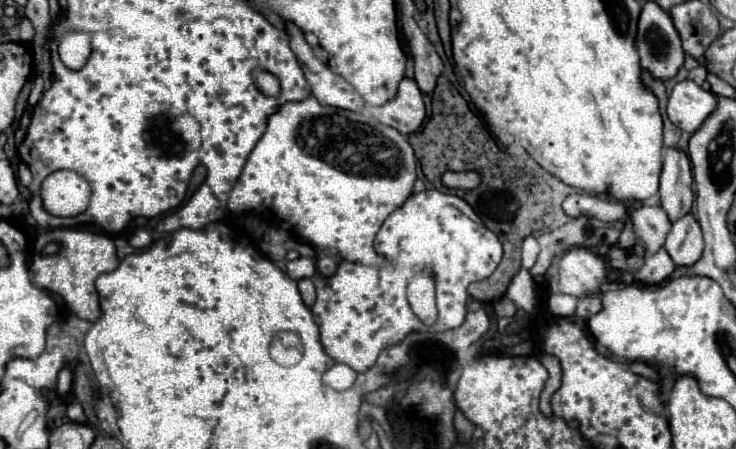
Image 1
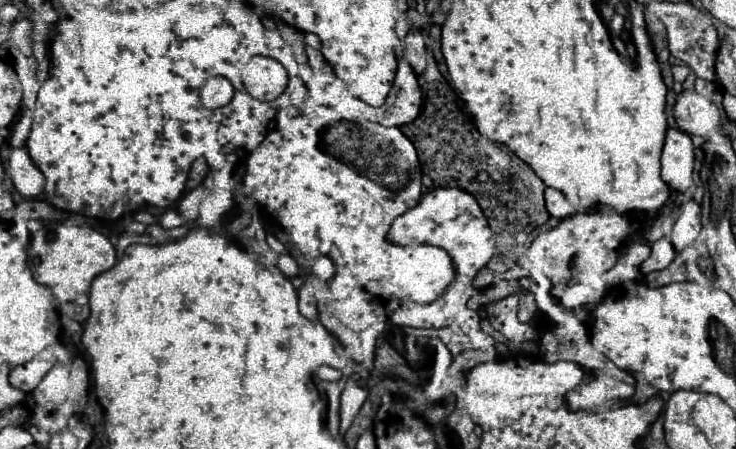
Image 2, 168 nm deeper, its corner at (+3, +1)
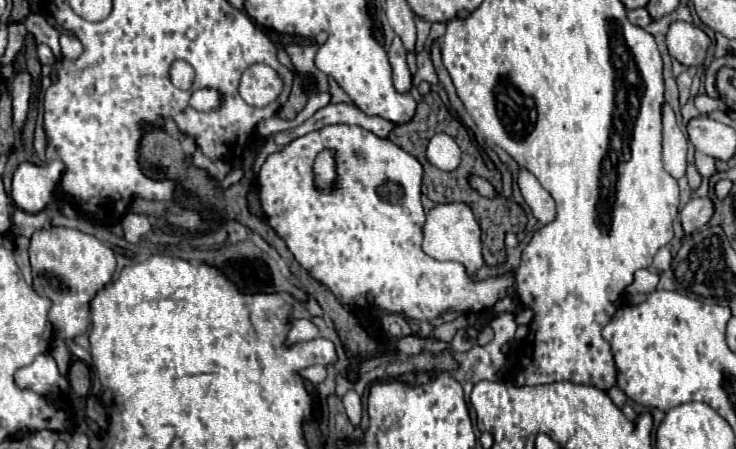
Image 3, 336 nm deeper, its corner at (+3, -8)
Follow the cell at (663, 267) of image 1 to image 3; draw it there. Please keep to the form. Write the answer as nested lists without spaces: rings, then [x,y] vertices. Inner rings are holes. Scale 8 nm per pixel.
[[[661,247],[661,249],[657,251],[655,259],[653,259],[653,269],[655,269],[657,273],[663,273],[663,271],[667,271],[669,267],[671,267],[671,253],[669,253],[667,247]]]

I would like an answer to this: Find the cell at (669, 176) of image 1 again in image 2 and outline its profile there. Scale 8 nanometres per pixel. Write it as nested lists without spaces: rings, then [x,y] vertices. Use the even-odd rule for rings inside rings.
[[[671,128],[667,130],[665,146],[661,152],[661,178],[669,184],[671,190],[685,192],[691,184],[695,164],[695,146],[691,136]]]

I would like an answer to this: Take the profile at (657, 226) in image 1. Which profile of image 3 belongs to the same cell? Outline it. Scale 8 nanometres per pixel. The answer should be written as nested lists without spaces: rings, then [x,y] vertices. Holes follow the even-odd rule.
[[[521,169],[517,183],[519,183],[521,195],[523,195],[523,199],[527,201],[527,205],[531,207],[533,215],[535,215],[543,225],[555,221],[555,217],[557,217],[555,201],[553,201],[553,197],[539,185],[539,181],[535,179],[535,175],[533,175],[533,173],[527,173],[527,169]]]

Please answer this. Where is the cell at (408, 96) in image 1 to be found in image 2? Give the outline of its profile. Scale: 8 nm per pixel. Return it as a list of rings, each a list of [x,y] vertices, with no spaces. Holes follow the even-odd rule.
[[[399,60],[399,70],[393,86],[379,108],[365,108],[365,118],[383,126],[405,126],[419,116],[422,108],[422,91],[418,76],[407,60]]]

